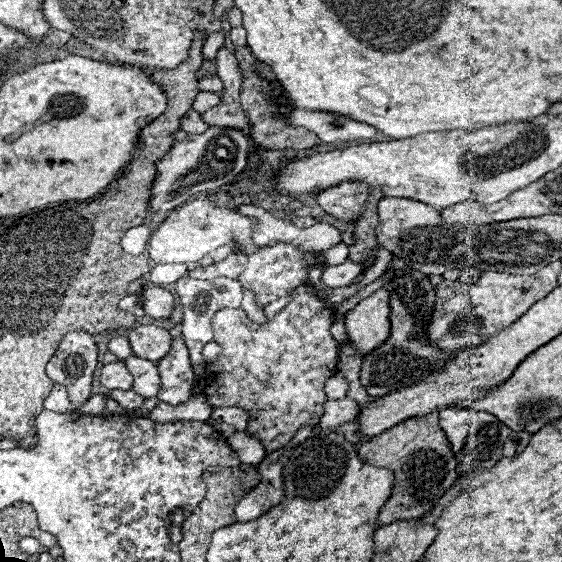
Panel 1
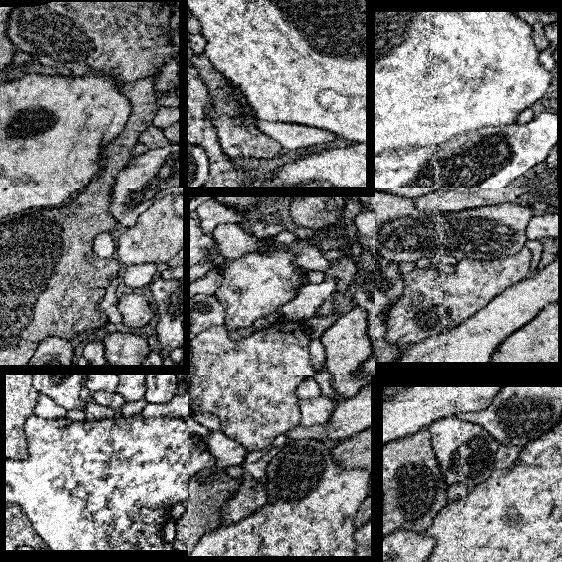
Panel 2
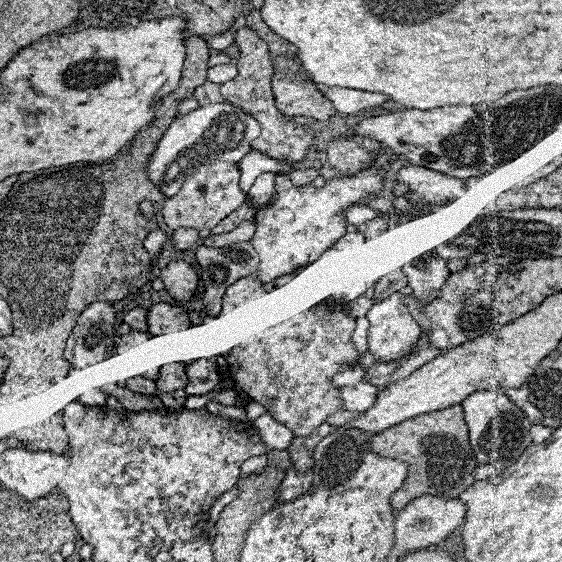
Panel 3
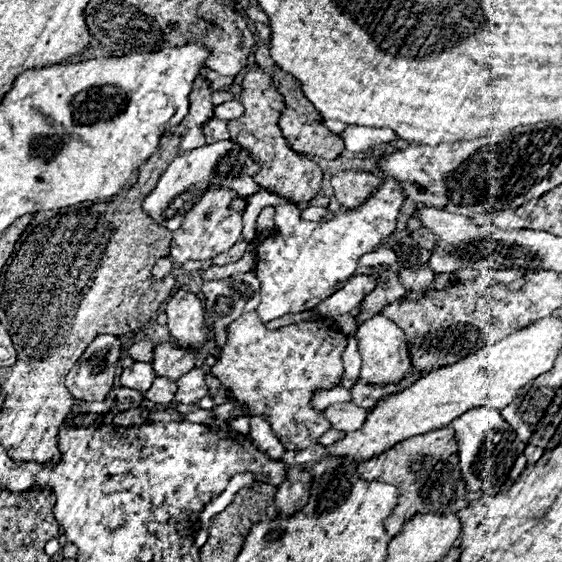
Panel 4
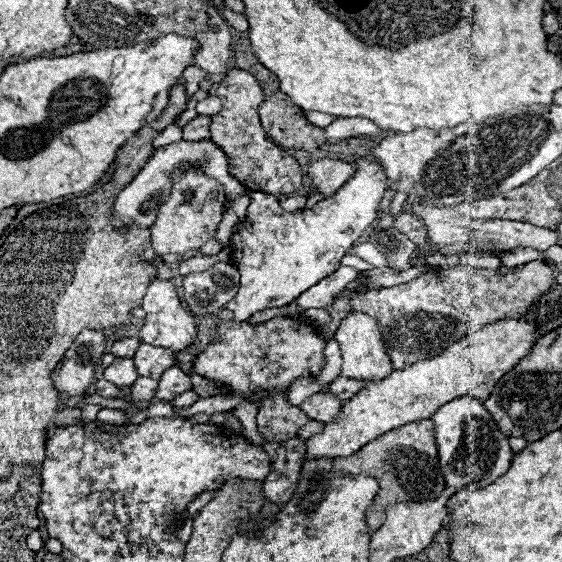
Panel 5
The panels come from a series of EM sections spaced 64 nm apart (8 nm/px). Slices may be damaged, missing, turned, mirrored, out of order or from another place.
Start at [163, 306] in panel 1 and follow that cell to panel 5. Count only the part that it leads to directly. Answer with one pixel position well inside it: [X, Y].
[168, 326]

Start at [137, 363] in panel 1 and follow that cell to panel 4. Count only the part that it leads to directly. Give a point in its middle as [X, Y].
[163, 391]

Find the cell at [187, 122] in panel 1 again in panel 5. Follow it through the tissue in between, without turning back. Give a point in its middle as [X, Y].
[199, 128]

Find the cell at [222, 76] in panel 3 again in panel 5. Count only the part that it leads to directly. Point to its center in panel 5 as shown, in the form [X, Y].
[212, 106]

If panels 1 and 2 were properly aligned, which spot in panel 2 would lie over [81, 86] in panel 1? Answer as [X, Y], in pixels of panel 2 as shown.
[41, 105]

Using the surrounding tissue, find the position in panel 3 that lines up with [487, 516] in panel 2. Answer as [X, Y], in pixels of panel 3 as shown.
[518, 492]

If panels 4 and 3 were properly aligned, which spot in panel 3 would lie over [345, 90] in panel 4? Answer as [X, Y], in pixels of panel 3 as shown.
[339, 54]

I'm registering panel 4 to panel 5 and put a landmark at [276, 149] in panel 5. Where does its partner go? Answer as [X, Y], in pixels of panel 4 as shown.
[297, 156]

